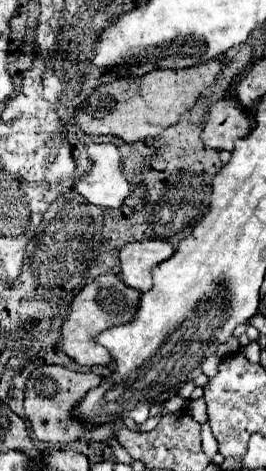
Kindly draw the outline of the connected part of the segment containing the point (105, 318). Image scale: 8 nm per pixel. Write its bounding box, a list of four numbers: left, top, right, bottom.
[59,273,141,367]

